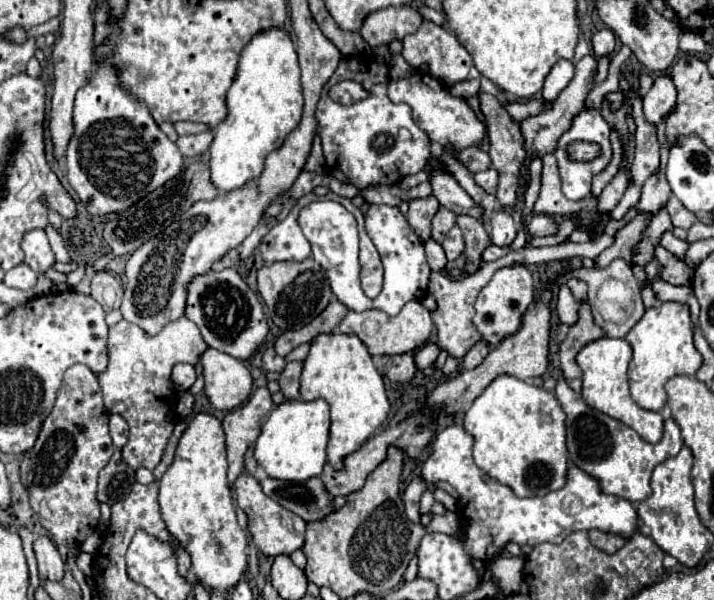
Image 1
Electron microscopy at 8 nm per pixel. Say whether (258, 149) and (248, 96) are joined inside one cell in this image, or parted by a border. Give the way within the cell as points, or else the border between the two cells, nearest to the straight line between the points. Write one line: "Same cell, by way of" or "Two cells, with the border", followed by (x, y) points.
Same cell, by way of (263, 137)

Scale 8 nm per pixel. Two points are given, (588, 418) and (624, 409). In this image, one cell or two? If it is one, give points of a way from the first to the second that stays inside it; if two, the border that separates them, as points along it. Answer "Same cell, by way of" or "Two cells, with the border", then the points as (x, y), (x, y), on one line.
Two cells, with the border (581, 393), (582, 399), (592, 409), (597, 409), (600, 413), (605, 413), (621, 421), (624, 425), (634, 429), (640, 435), (643, 442), (647, 442)

